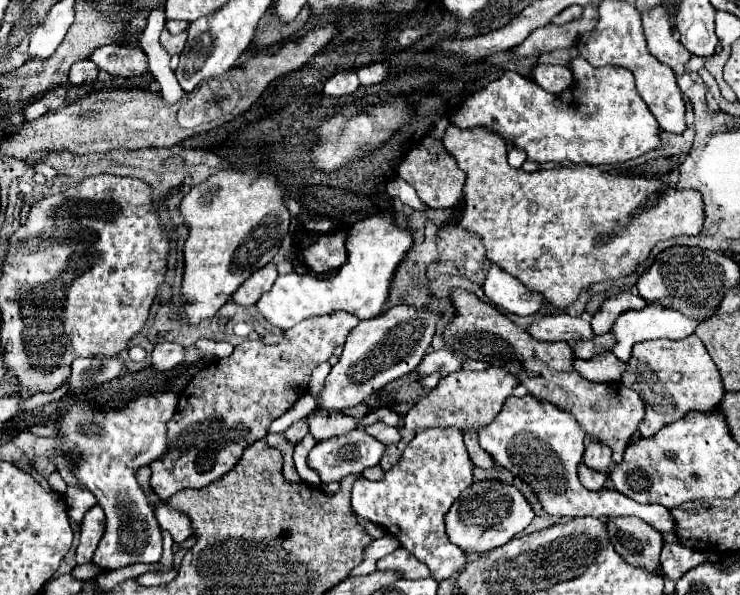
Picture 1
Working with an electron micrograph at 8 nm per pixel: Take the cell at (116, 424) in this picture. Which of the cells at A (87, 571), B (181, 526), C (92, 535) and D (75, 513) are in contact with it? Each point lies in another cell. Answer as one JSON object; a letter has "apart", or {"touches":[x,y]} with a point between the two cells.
{"A":{"touches":[98,566]},"B":{"touches":[157,521]},"C":{"touches":[104,529]},"D":{"touches":[89,490]}}

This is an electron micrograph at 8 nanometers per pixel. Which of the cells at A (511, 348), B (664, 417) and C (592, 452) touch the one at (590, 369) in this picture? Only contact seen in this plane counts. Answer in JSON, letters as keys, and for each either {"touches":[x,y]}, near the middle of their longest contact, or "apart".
{"A":{"touches":[589,378]},"B":{"touches":[624,372]},"C":"apart"}

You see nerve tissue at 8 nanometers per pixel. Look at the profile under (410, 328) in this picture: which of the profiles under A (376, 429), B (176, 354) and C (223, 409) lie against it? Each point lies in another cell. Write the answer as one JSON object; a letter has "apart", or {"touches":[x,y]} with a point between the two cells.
{"A":"apart","B":"apart","C":{"touches":[350,331]}}

